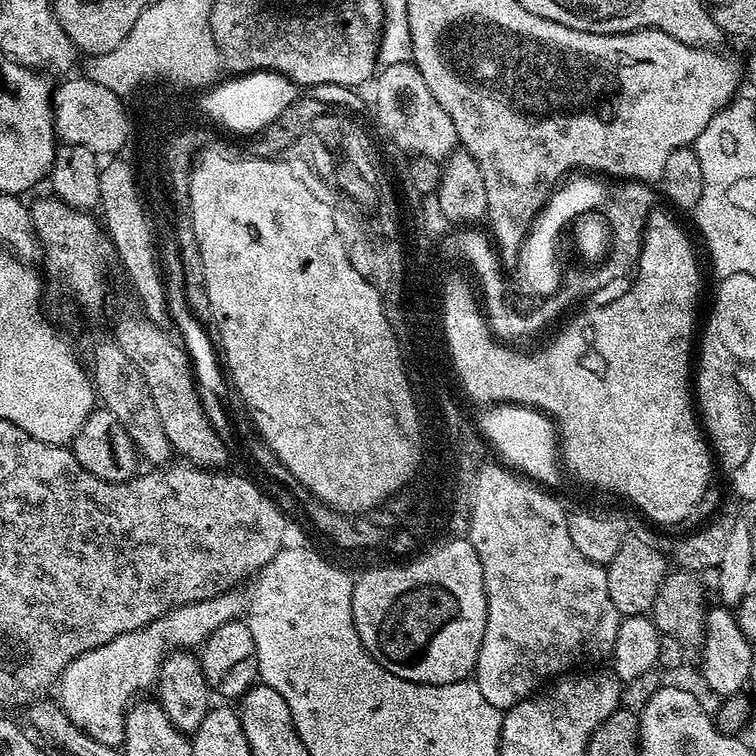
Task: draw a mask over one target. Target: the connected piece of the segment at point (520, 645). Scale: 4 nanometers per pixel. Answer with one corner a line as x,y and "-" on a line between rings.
496,464
480,468
475,515
466,521
466,538
478,554
478,562
482,562
488,595
486,630
478,650
474,679
490,706
507,710
528,699
545,682
569,670
595,665
592,664
595,660
607,661
614,650
622,617
614,602
610,602
610,590
606,590
607,567
590,562
574,546
566,508
551,496
551,491
521,478
507,466

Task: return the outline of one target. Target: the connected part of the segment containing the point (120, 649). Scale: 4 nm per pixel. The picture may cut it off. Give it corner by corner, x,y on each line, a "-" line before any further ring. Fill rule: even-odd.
235,595
215,596
202,602
172,608
145,628
122,634
106,646
98,646
70,662
60,674
60,709
90,738
120,748
124,742
124,718
139,688
151,689
165,654
173,646
200,646
218,626
237,619

